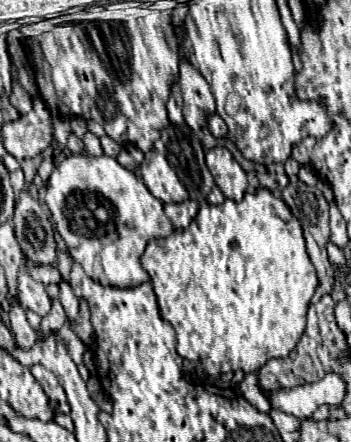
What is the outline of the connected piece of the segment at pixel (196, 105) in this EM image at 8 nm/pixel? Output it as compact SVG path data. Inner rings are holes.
M186 59L180 61L178 85L180 85L182 97L184 97L184 107L182 107L184 119L194 131L200 131L216 109L210 85L200 75L200 71L196 67L192 67Z

